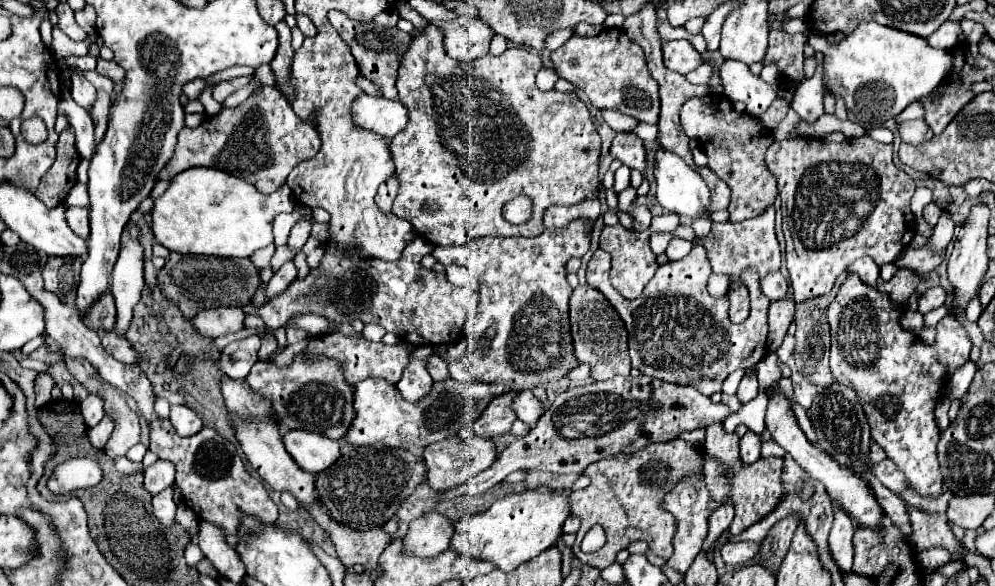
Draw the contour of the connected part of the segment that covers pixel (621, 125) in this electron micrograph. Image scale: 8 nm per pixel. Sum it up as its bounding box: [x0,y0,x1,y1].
[603,109,641,131]

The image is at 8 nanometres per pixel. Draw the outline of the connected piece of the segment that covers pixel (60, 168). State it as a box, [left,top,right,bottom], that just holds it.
[37,127,79,207]

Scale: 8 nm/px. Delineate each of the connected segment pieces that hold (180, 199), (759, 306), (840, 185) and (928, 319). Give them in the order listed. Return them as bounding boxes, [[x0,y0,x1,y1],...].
[[153,169,295,257],[587,245,771,397],[765,135,915,301],[924,305,948,327]]

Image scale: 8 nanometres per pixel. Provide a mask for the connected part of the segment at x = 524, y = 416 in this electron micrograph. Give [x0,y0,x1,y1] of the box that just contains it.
[515,391,543,427]

